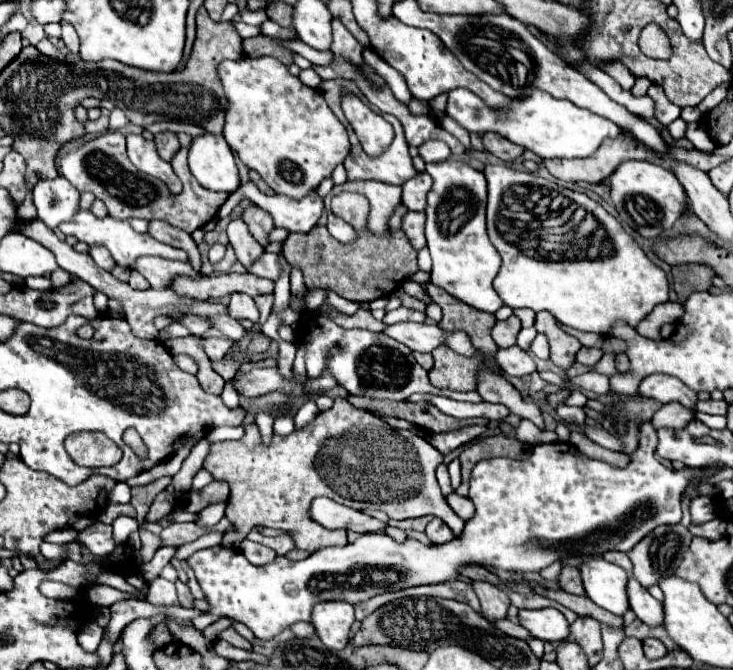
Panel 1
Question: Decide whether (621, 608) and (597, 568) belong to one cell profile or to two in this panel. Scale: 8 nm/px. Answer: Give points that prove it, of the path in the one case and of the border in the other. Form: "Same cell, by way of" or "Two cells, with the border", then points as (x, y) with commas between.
Same cell, by way of (607, 588)

